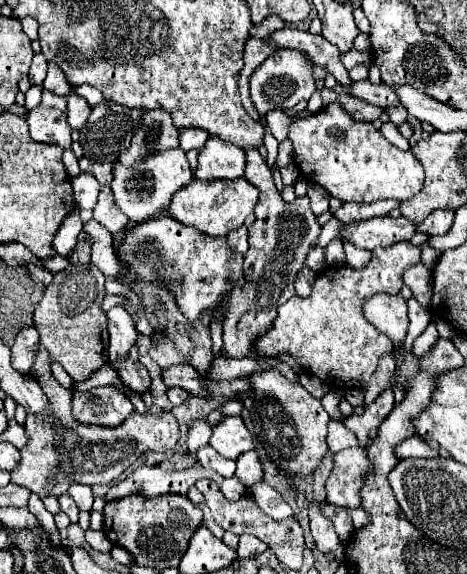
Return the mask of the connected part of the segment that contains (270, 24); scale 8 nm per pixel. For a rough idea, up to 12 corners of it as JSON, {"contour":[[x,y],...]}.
{"contour":[[269,17],[261,25],[255,25],[251,33],[263,33],[267,37],[271,31],[285,27],[279,17]]}

